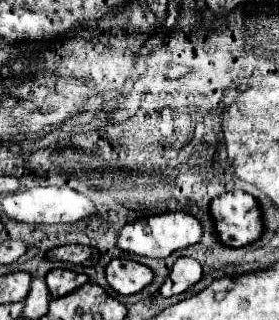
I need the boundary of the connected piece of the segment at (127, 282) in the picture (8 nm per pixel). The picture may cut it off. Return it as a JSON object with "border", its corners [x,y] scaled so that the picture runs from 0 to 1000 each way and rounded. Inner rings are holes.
{"border":[[[409,806],[380,831],[380,875],[401,906],[416,906],[437,925],[487,919],[509,900],[523,900],[545,881],[545,844],[487,813],[459,806]]]}

